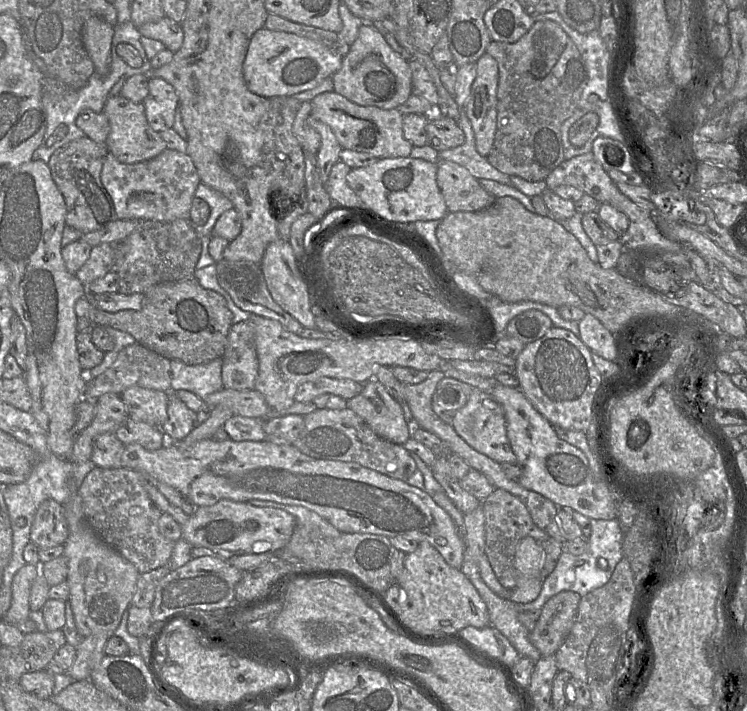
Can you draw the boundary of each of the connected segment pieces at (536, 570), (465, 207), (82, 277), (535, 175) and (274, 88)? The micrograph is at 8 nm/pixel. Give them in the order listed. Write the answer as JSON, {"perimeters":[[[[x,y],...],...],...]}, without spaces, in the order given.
{"perimeters":[[[[532,537],[522,538],[516,547],[514,556],[515,568],[519,571],[519,580],[514,589],[510,590],[509,599],[515,603],[529,603],[534,601],[540,594],[543,581],[540,580],[540,570],[544,563],[544,549]]],[[[447,160],[437,165],[437,184],[449,212],[479,211],[496,201],[465,167]]],[[[99,244],[92,247],[86,263],[76,272],[75,277],[88,287],[93,281],[102,278],[115,269],[115,249],[113,244]]],[[[537,21],[531,29],[514,43],[491,41],[486,53],[498,64],[497,129],[493,147],[486,157],[502,173],[519,176],[527,181],[545,180],[565,159],[560,127],[577,108],[587,83],[585,62],[577,47],[561,29],[551,21]]],[[[263,27],[250,40],[243,62],[243,77],[248,89],[256,95],[267,99],[290,97],[313,89],[331,77],[341,68],[342,60],[343,56],[319,42]]]]}

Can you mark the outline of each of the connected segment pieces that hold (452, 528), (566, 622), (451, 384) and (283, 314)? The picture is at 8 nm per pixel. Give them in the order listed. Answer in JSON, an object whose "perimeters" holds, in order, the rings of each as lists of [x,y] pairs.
{"perimeters":[[[[209,438],[192,446],[167,442],[163,447],[150,451],[140,444],[131,443],[125,445],[120,467],[145,472],[166,483],[180,492],[194,507],[211,506],[222,499],[235,502],[258,499],[302,506],[316,512],[341,532],[370,533],[388,538],[403,536],[417,542],[426,541],[451,567],[460,569],[463,563],[465,542],[462,535],[451,516],[427,492],[355,462],[312,458],[291,444],[277,445],[266,440],[217,441]]],[[[562,591],[542,607],[529,639],[542,656],[554,655],[569,634],[581,596],[573,591]]],[[[444,377],[436,386],[432,409],[445,423],[452,425],[457,411],[468,401],[474,387],[455,378]]],[[[223,259],[215,263],[215,266],[219,285],[230,295],[233,302],[241,310],[250,312],[253,315],[277,320],[286,330],[294,334],[299,334],[304,328],[273,300],[267,288],[260,264],[255,264],[250,261],[229,261]]]]}

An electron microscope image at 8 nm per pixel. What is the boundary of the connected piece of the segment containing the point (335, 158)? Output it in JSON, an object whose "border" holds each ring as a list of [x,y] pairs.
{"border":[[[310,115],[307,119],[307,123],[310,127],[315,129],[321,137],[321,144],[316,154],[316,159],[320,180],[325,184],[332,166],[340,161],[342,147],[329,126]]]}

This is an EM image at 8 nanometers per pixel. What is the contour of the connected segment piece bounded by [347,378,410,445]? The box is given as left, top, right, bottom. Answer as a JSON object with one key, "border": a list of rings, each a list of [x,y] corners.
{"border":[[[375,378],[364,383],[358,395],[347,400],[347,407],[383,439],[403,445],[410,437],[401,405]]]}

